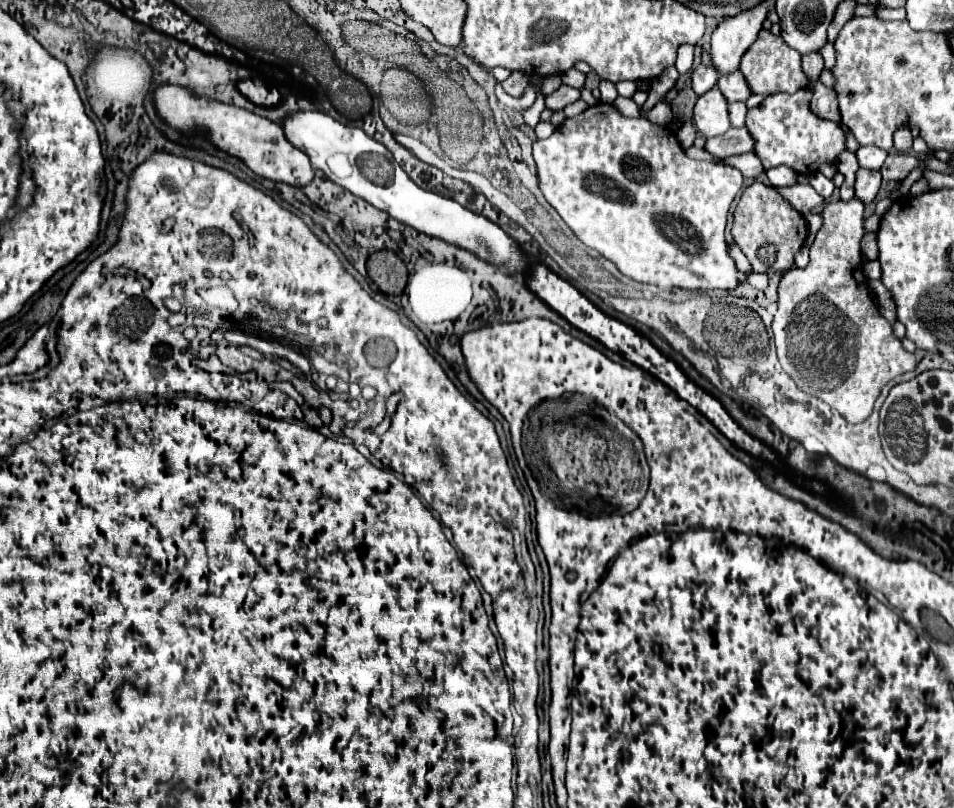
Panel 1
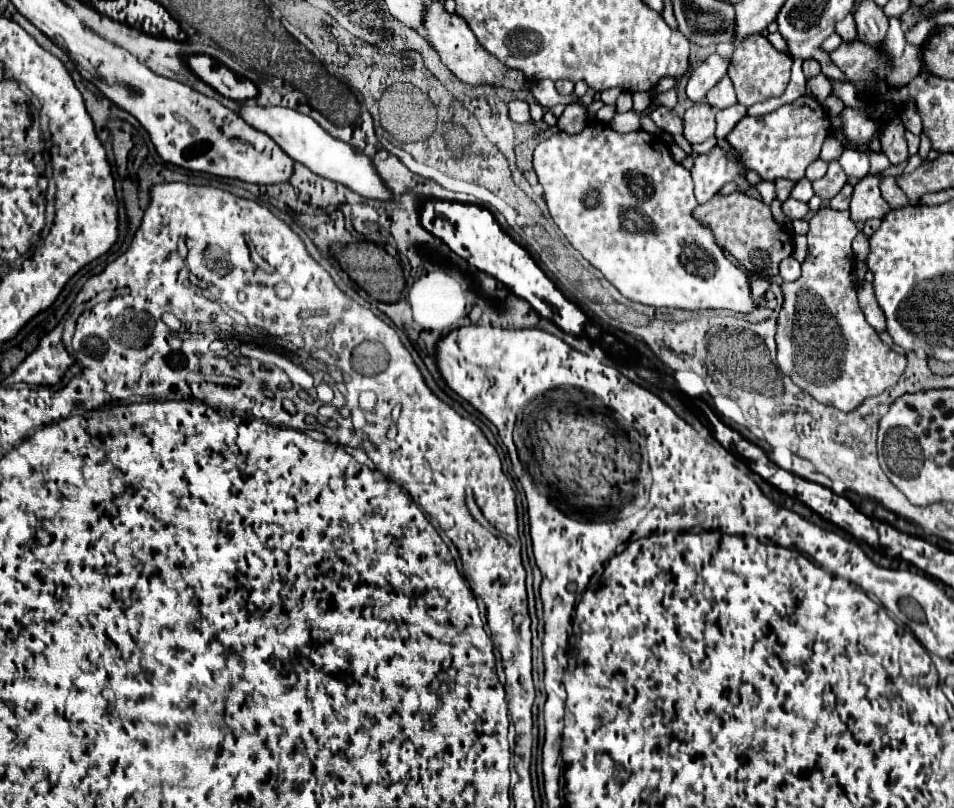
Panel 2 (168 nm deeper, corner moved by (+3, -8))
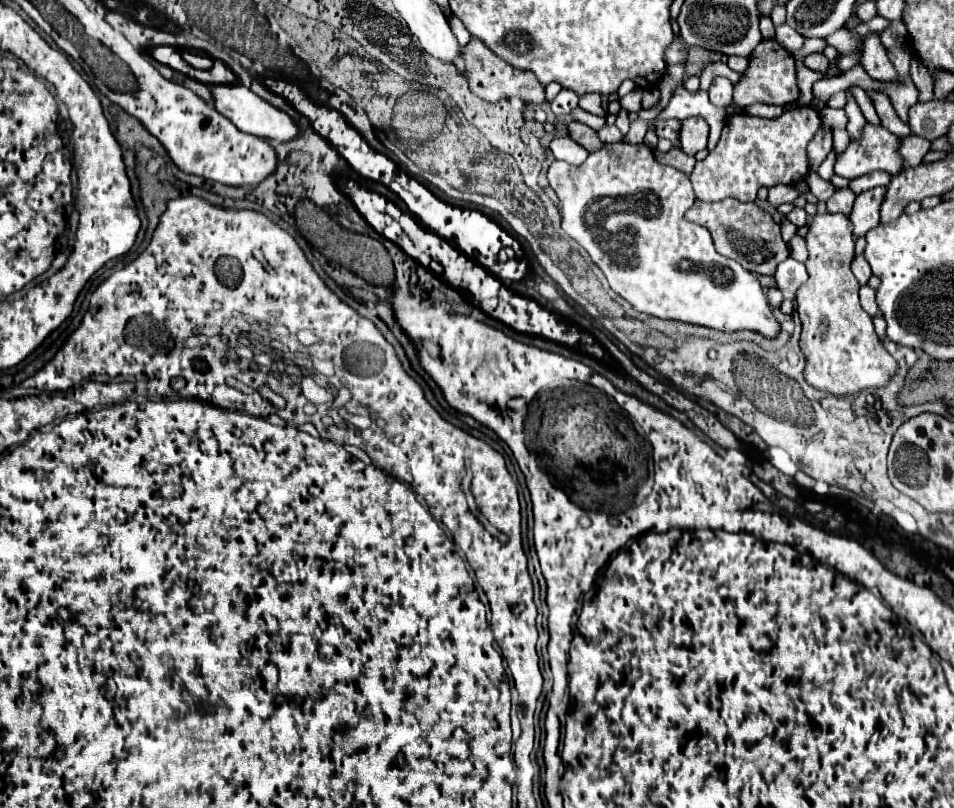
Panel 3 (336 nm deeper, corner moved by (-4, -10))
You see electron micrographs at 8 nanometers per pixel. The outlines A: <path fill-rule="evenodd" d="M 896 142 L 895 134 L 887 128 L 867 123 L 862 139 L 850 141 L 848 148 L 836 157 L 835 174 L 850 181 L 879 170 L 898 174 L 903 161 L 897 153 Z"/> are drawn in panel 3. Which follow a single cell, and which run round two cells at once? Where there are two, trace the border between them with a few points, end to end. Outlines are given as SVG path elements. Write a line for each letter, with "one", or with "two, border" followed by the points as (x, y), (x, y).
A: one

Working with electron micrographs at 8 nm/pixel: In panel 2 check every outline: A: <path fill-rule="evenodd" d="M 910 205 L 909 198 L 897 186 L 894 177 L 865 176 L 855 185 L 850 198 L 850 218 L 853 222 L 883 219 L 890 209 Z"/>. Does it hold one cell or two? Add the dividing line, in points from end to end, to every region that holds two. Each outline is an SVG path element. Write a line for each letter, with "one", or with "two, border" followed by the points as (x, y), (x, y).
A: two, border (881, 179), (879, 183), (880, 194), (890, 208)

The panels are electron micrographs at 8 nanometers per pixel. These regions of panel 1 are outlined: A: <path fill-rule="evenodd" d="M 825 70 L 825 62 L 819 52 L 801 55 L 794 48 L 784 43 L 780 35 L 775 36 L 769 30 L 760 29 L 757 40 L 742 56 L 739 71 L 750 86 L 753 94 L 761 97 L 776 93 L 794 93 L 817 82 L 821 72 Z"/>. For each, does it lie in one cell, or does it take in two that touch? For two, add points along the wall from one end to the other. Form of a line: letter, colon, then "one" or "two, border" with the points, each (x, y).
A: two, border (801, 55), (801, 68), (810, 83)

